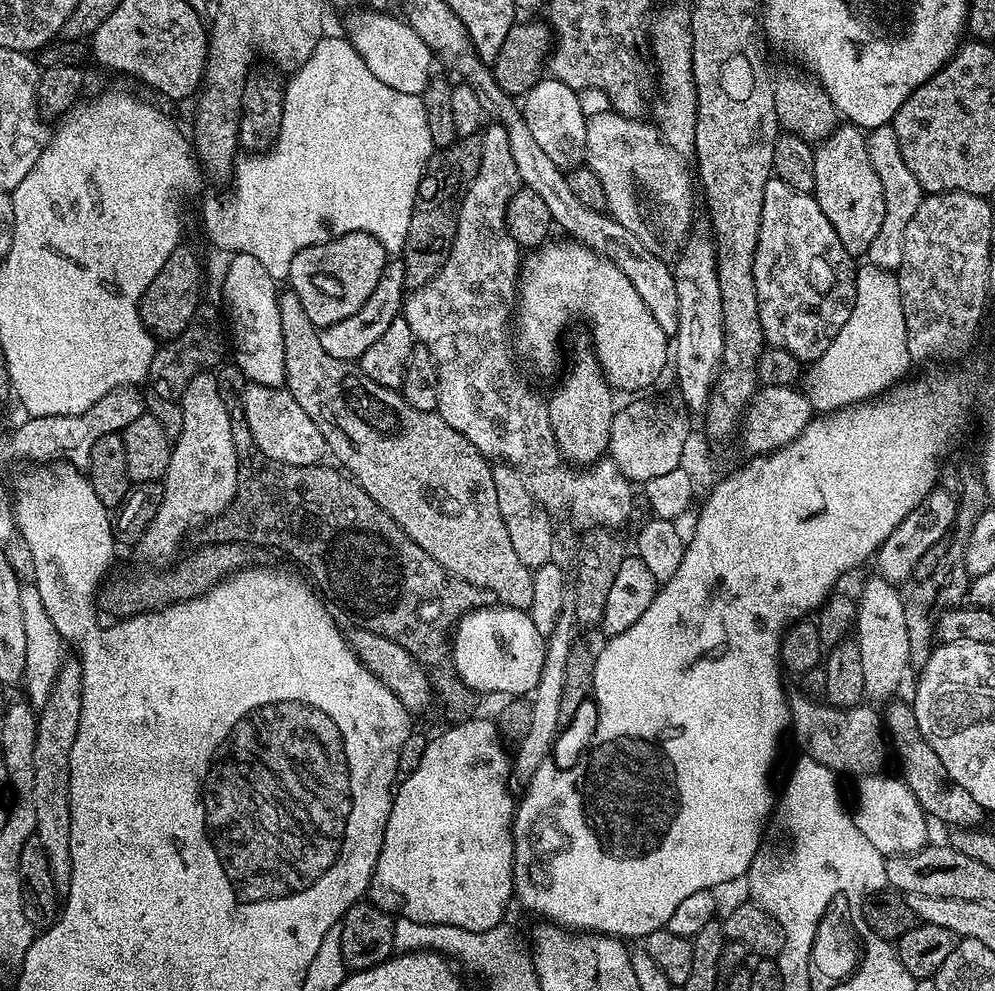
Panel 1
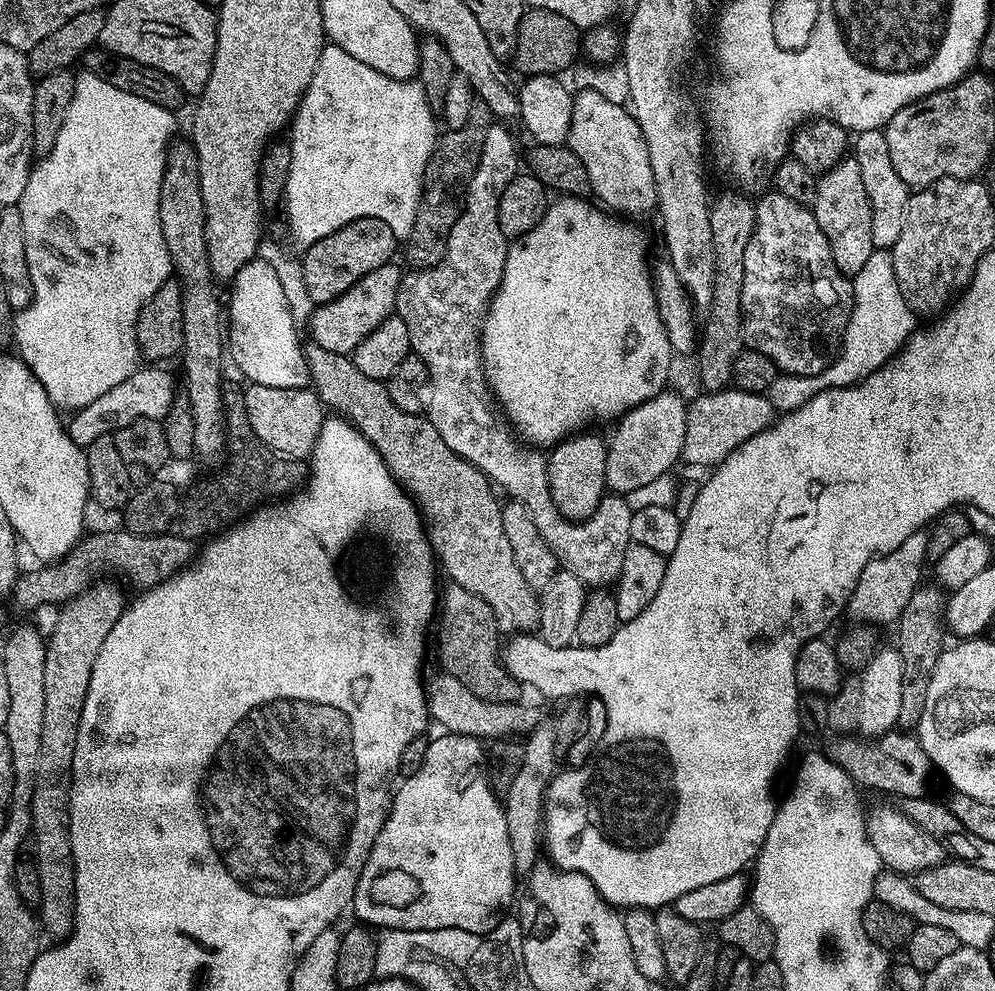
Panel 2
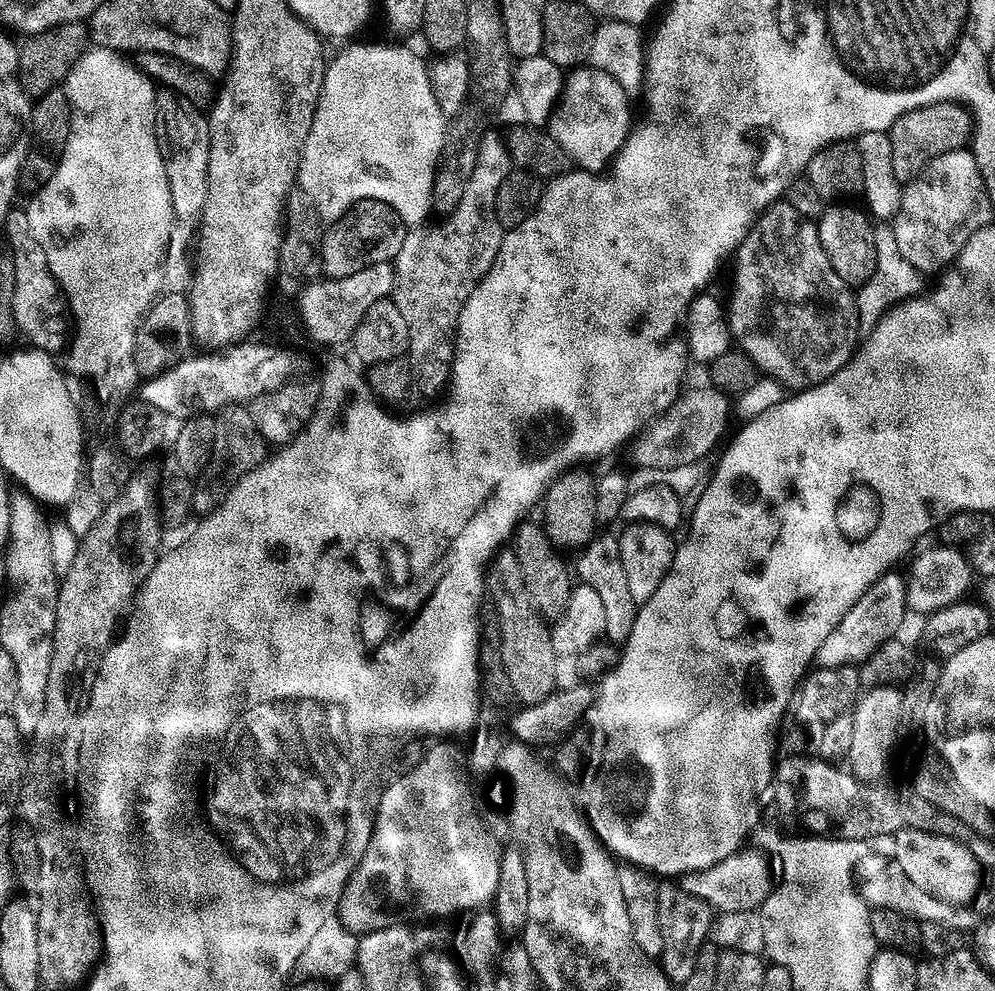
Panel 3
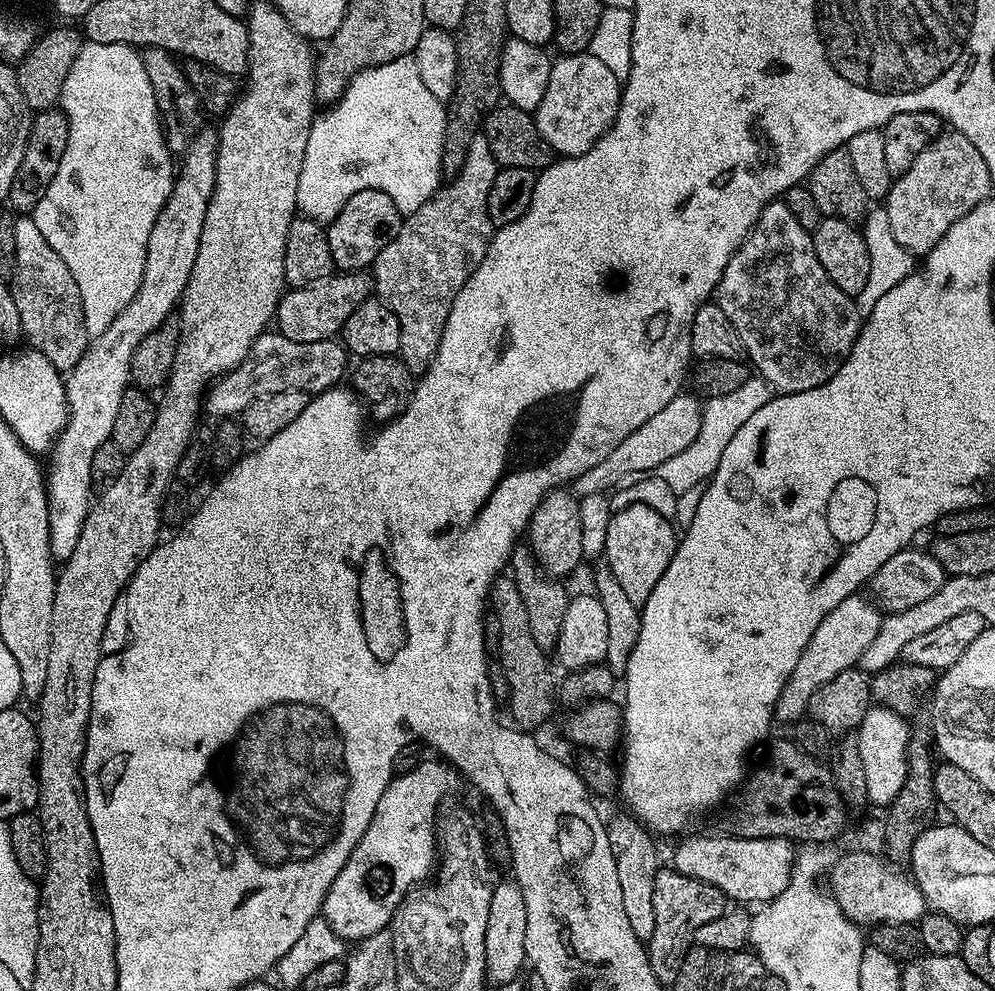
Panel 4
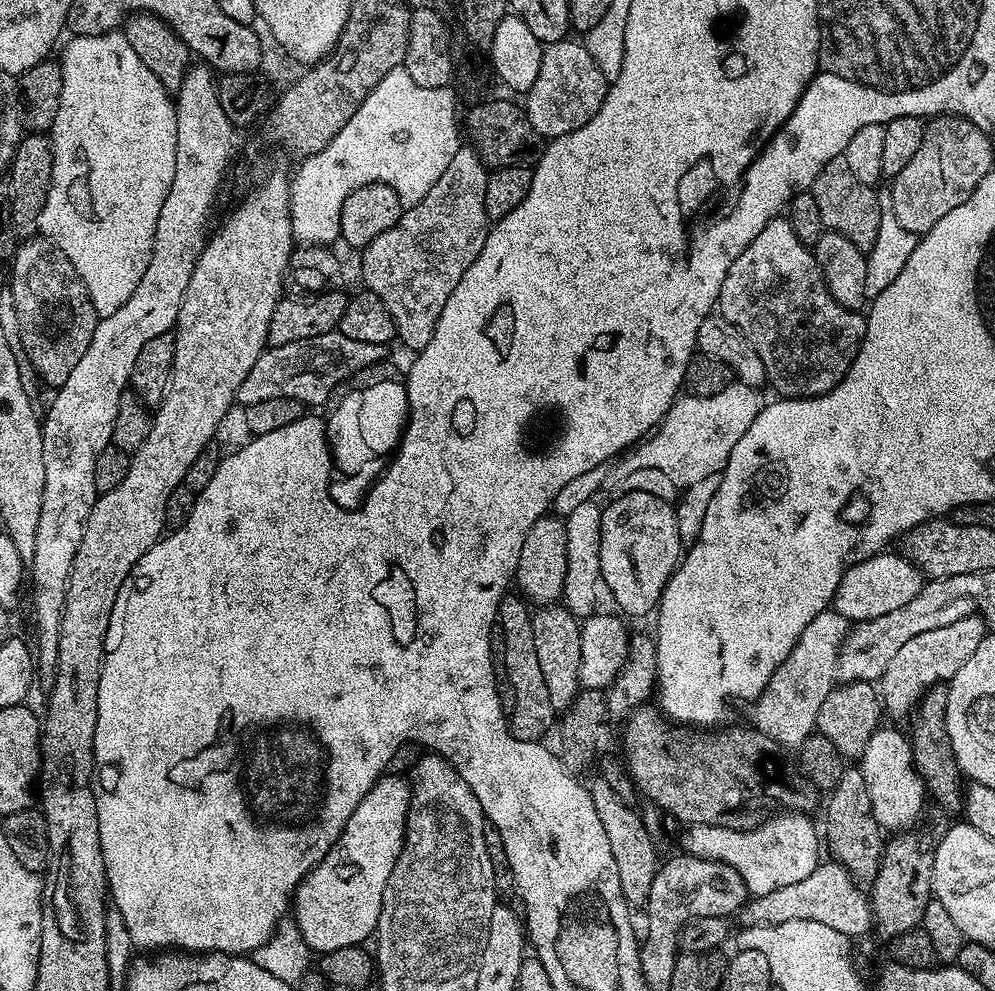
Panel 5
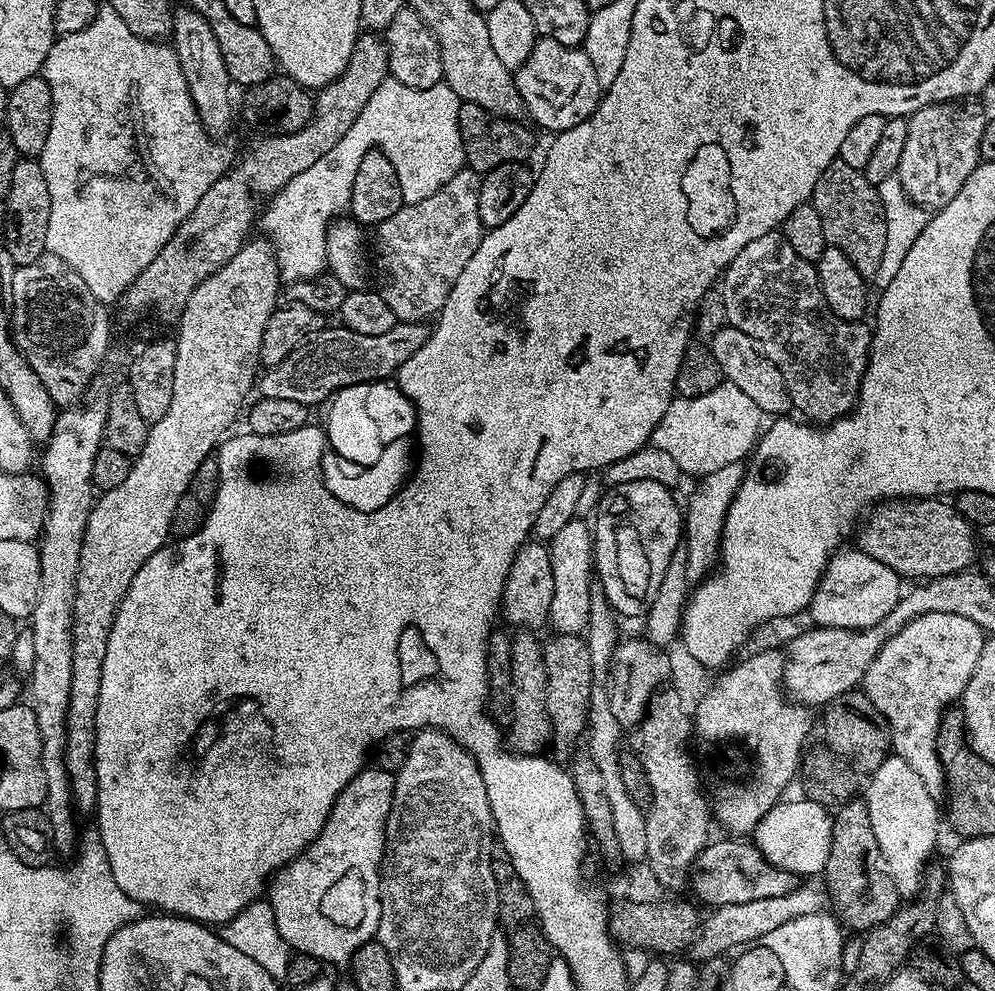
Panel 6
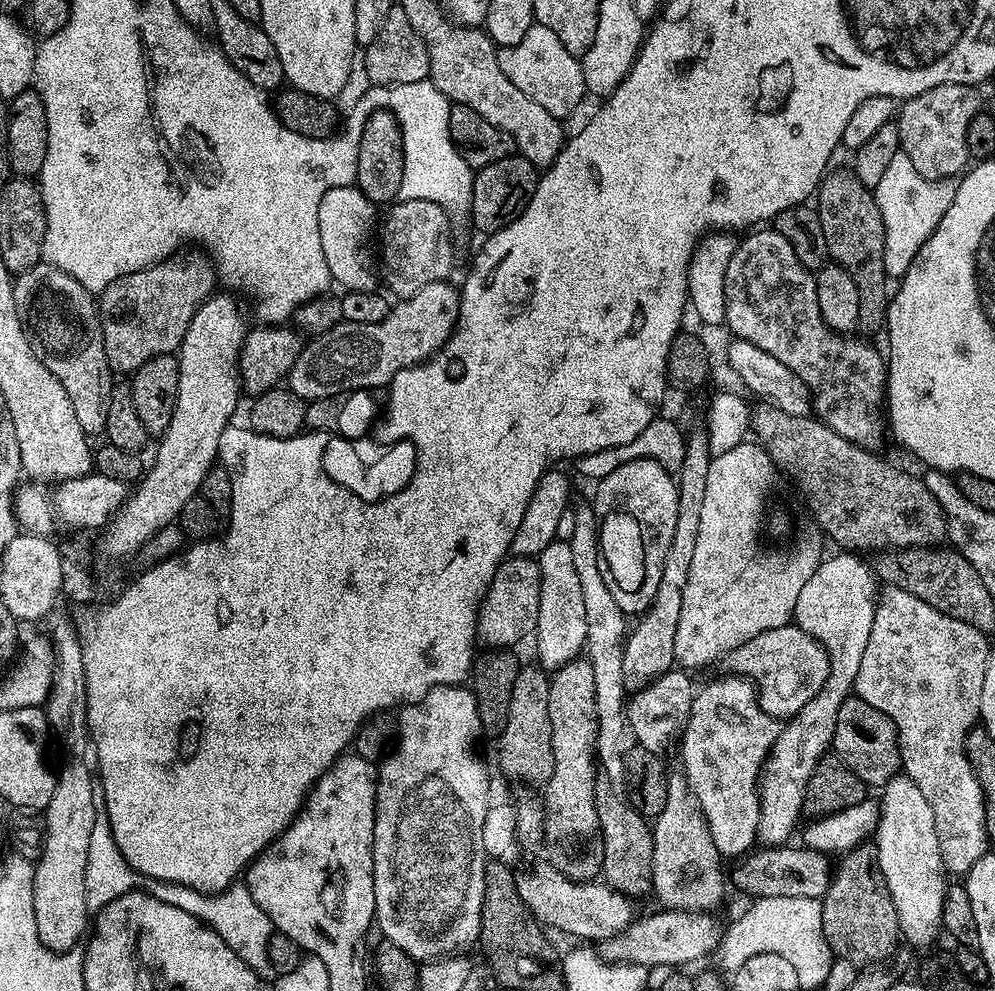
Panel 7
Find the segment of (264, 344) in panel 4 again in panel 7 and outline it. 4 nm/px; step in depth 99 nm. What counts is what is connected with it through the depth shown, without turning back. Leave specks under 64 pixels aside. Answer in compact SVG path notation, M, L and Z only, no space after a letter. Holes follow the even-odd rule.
M448 280L432 282L418 290L418 294L401 299L397 304L400 305L397 308L395 305L382 322L341 322L330 331L309 339L288 372L287 387L306 402L327 396L344 396L360 389L383 389L391 385L398 370L432 359L452 337L460 319L457 285Z

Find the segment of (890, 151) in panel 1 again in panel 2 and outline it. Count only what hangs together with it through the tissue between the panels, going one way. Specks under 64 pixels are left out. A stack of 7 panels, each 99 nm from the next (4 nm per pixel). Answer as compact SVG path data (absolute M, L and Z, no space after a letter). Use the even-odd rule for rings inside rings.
M881 129L855 133L854 150L855 146L854 159L858 162L858 170L862 170L862 183L866 185L866 196L870 198L870 238L873 249L890 250L894 242L898 242L898 234L902 234L902 226L906 222L910 189L906 182L902 182L902 178L898 178L894 162L890 162L890 150Z

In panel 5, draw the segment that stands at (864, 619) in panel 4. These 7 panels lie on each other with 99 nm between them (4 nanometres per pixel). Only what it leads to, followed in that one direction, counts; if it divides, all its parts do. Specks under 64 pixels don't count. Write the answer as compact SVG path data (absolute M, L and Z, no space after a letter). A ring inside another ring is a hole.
M829 610L818 614L818 618L814 618L814 622L810 622L810 626L806 626L806 630L802 630L802 638L798 638L798 642L790 650L790 654L782 662L782 666L778 666L778 670L774 670L772 680L751 705L751 727L758 729L759 732L770 738L774 738L774 742L778 742L780 747L785 750L799 749L800 744L806 742L806 738L816 731L818 709L822 707L822 702L826 702L826 694L830 694L837 683L836 663L842 642L848 637L849 627L850 621L842 614L838 614L835 610Z

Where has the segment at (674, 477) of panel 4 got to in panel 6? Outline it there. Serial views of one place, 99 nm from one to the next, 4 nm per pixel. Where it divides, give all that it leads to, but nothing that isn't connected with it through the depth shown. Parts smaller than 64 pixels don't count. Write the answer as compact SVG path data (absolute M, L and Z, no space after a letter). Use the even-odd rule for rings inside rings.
M721 382L710 394L701 396L680 396L673 398L666 414L662 414L662 422L652 431L651 447L665 451L674 458L685 477L699 478L706 474L714 474L714 470L722 470L722 466L739 464L756 447L762 435L762 414L758 406L738 386Z

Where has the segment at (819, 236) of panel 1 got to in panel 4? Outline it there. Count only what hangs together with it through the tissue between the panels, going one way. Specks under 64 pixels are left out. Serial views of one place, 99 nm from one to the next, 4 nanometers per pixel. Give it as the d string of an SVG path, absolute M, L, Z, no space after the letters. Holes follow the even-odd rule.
M780 198L766 205L760 217L757 218L756 224L748 232L746 239L740 243L738 251L730 258L730 262L722 274L720 283L716 286L714 300L715 303L719 304L722 314L726 314L726 318L730 318L732 329L738 334L738 338L742 342L751 367L755 369L758 375L763 378L773 390L780 394L785 392L814 390L818 386L822 386L826 383L826 381L838 371L842 366L842 362L850 354L850 350L854 346L854 342L860 333L860 325L862 323L862 314L856 308L855 299L845 294L842 290L838 290L838 286L834 286L834 282L830 282L826 270L822 270L822 262L818 262L818 254L814 254L812 232L798 223L798 218L794 218L794 214L790 214L790 206L786 206L783 199Z

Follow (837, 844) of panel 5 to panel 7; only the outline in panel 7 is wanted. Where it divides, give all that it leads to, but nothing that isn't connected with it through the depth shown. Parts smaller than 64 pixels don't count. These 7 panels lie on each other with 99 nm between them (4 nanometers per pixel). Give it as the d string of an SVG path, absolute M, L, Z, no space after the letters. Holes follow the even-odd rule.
M872 842L859 844L843 853L839 860L832 873L830 886L822 897L822 930L826 942L833 957L840 959L841 956L846 963L853 964L853 969L863 970L869 966L883 965L893 959L892 951L895 950L896 940L899 941L901 935L898 910L894 910L894 898L890 898L890 890L886 886L886 878L878 862L876 845Z

